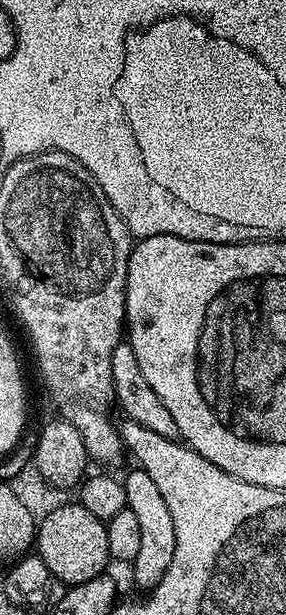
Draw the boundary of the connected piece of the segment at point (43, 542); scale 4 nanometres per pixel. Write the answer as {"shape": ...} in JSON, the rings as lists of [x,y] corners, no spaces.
{"shape":[[[79,502],[61,504],[45,517],[40,517],[35,528],[36,555],[47,562],[52,579],[61,579],[68,586],[91,582],[91,578],[102,575],[111,561],[107,550],[106,521],[95,518],[95,514],[83,510]]]}

